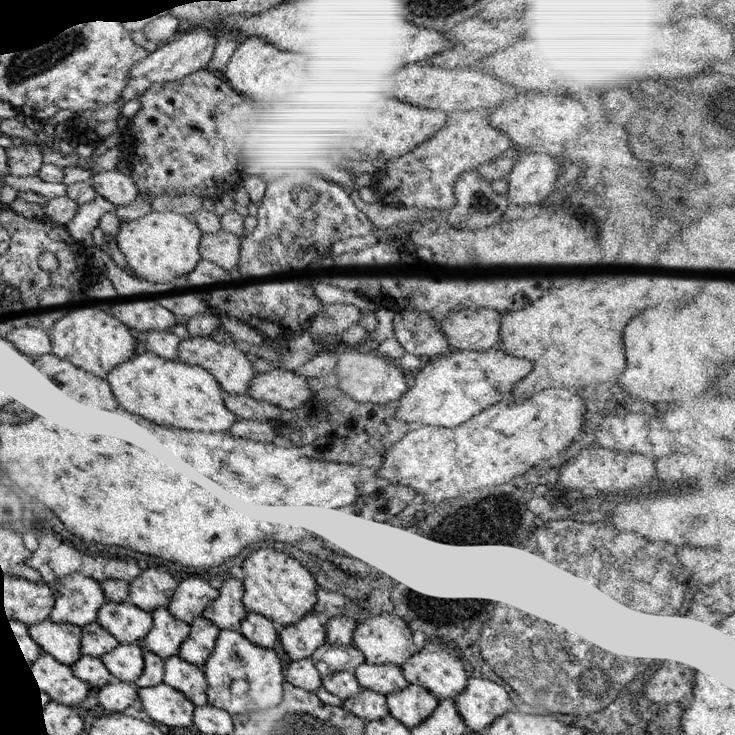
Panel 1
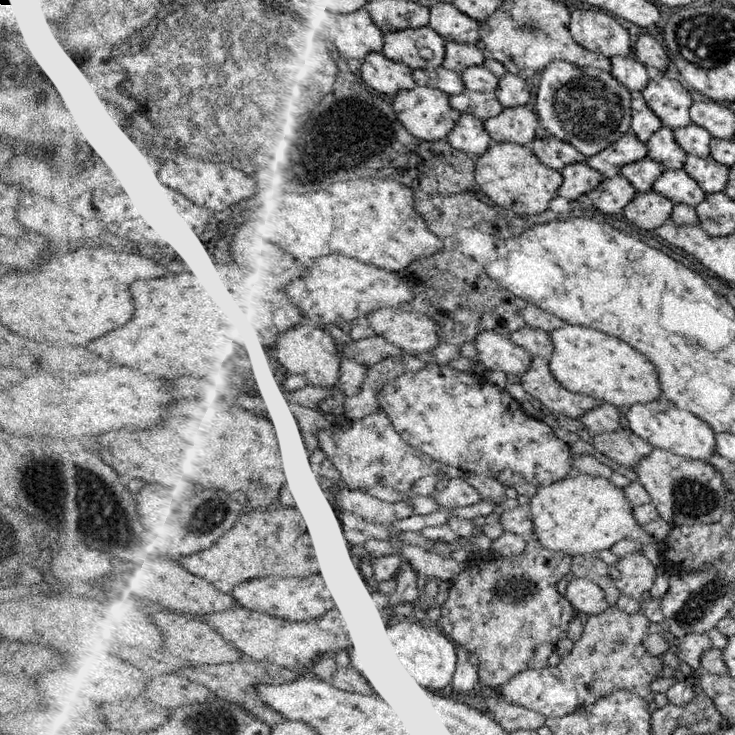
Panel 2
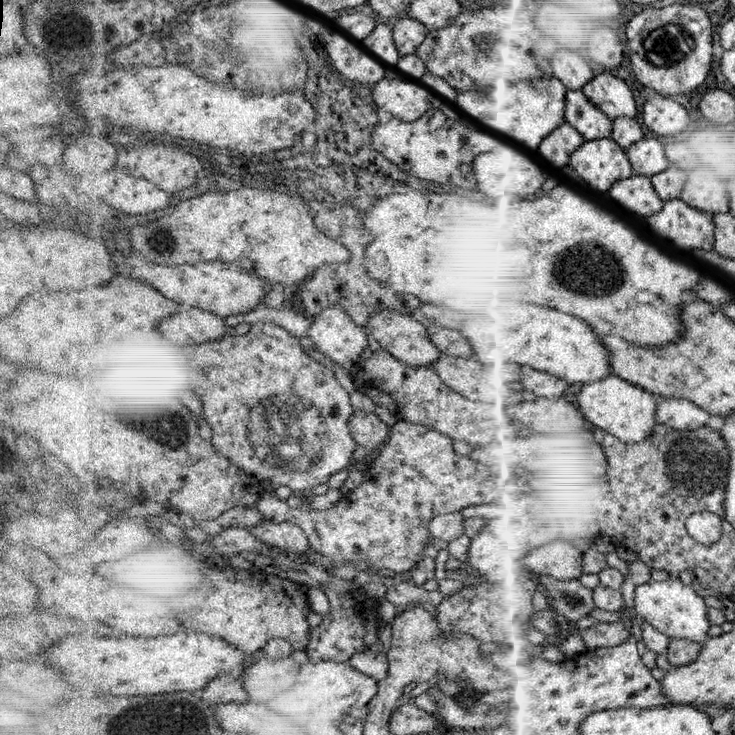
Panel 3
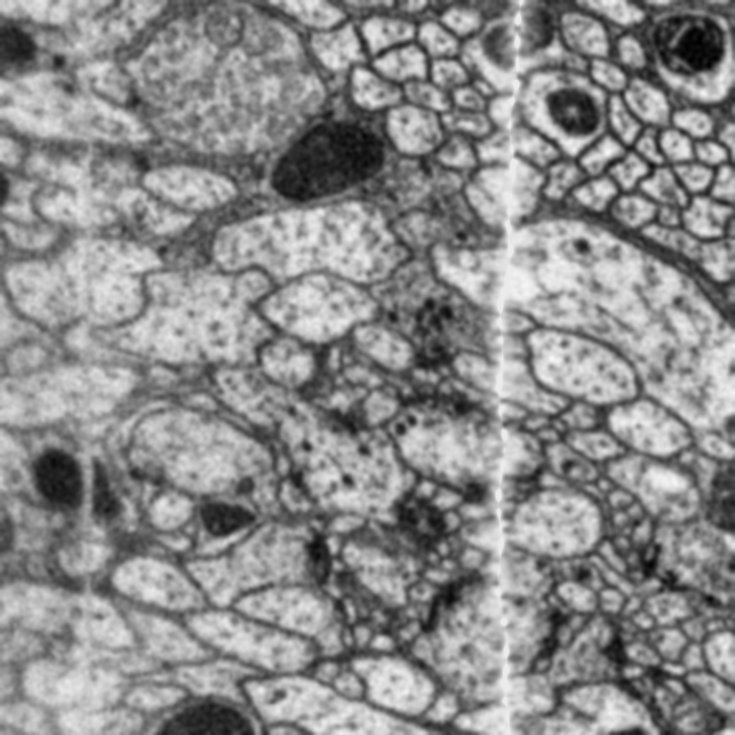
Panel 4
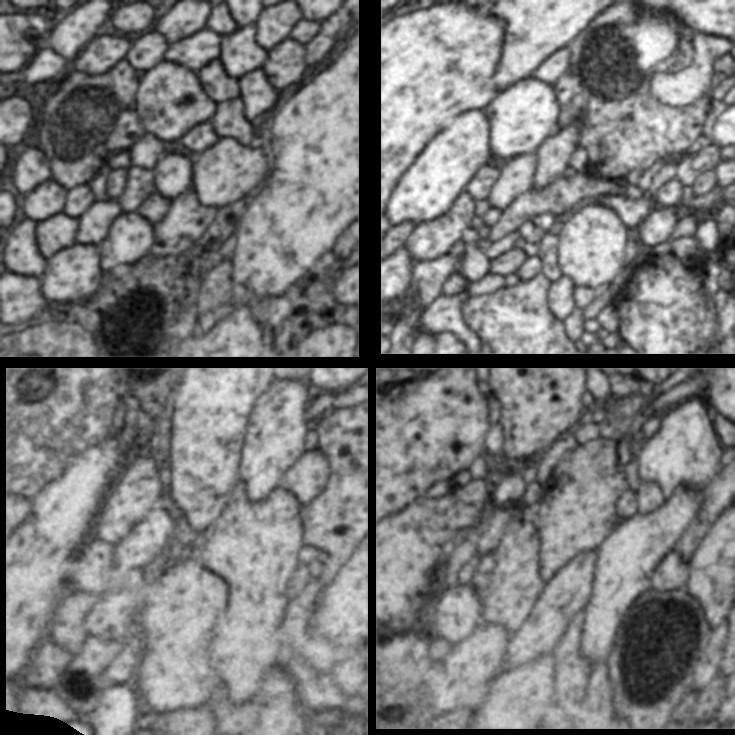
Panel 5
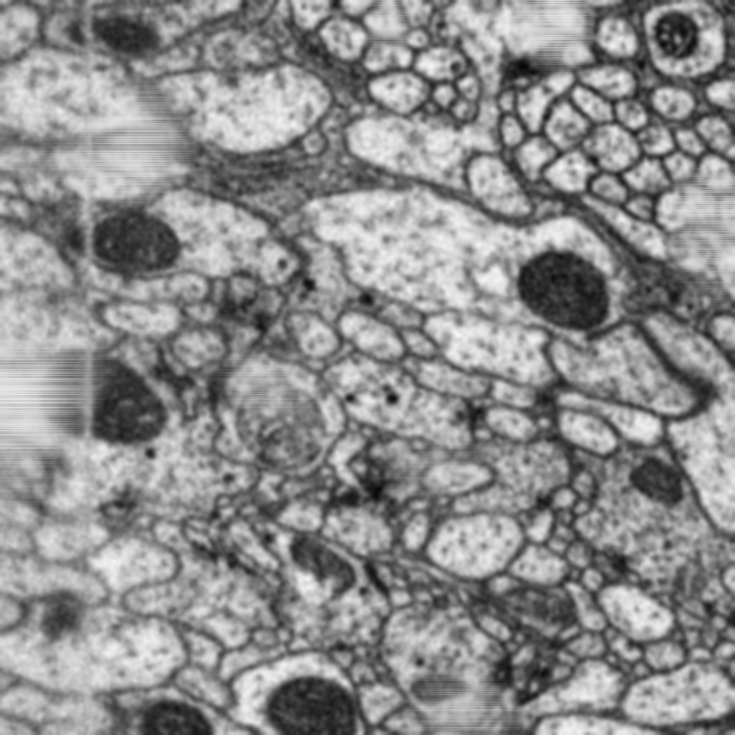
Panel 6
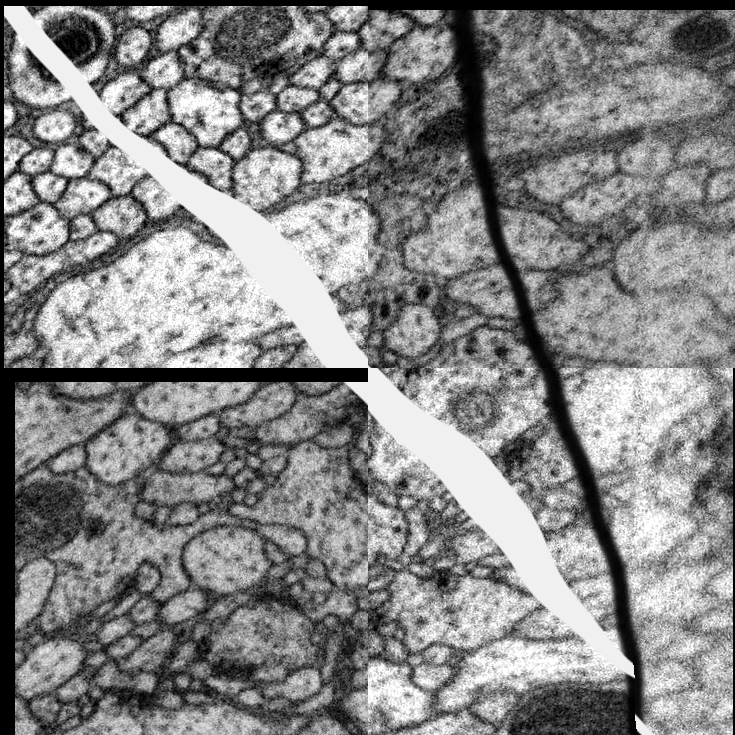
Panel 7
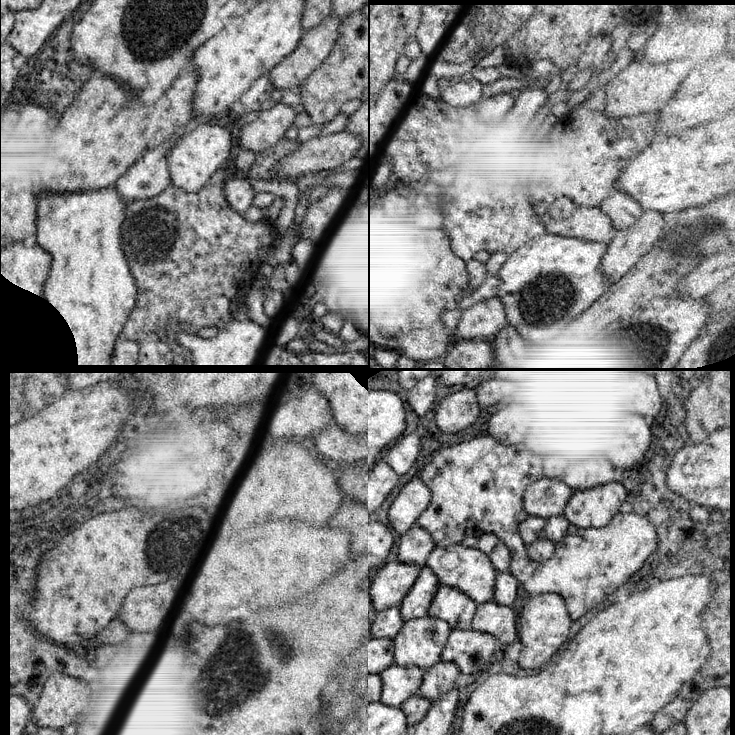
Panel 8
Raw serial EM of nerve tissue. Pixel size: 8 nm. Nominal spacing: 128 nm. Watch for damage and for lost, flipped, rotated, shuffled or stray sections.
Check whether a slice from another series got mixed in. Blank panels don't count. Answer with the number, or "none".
none

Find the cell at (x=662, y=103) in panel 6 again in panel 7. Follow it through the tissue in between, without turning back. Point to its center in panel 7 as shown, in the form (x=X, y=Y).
(x=53, y=127)

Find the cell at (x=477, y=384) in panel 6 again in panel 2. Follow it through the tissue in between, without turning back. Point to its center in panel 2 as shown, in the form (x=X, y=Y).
(x=539, y=382)

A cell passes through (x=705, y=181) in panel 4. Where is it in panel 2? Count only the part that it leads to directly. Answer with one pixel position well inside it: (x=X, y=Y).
(x=712, y=178)

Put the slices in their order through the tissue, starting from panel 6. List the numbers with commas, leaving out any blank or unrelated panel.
6, 8, 3, 7, 5, 1, 4, 2

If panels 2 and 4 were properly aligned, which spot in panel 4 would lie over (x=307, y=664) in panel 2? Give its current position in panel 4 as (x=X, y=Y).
(x=319, y=674)

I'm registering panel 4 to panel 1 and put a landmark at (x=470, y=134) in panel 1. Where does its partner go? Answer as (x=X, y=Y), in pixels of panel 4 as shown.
(x=206, y=582)

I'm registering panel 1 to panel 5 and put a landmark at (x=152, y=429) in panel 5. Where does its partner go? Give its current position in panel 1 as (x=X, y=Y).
(x=548, y=488)

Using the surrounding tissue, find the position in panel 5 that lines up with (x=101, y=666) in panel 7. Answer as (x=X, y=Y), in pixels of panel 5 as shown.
(x=718, y=178)

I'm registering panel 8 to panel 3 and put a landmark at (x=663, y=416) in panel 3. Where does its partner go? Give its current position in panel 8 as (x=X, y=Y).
(x=147, y=187)

